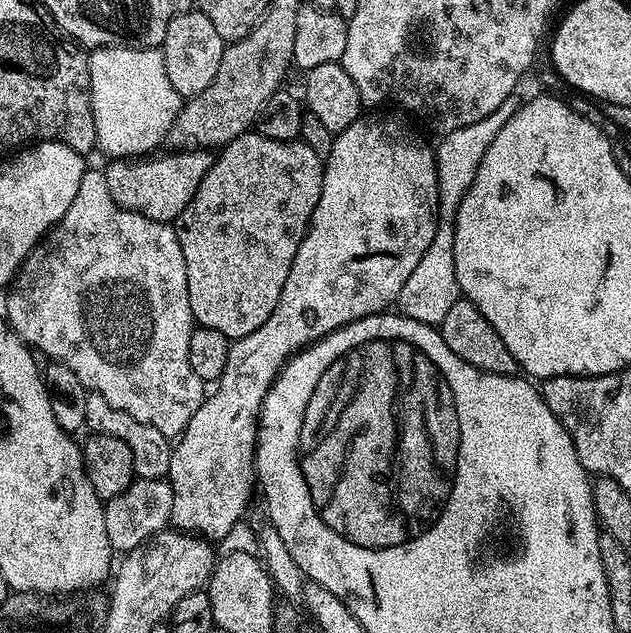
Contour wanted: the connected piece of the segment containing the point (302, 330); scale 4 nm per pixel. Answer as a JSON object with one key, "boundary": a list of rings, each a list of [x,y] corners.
{"boundary":[[[358,117],[351,127],[336,134],[329,156],[324,158],[325,174],[323,175],[323,191],[319,195],[319,203],[311,215],[309,230],[305,232],[303,243],[299,243],[299,251],[295,251],[295,263],[291,263],[291,272],[287,275],[287,283],[283,285],[283,295],[279,295],[279,303],[275,303],[275,311],[271,311],[271,319],[259,327],[259,331],[251,331],[251,335],[238,337],[229,346],[227,355],[227,367],[223,367],[223,375],[212,386],[211,392],[206,396],[205,402],[191,415],[191,423],[187,423],[185,432],[172,446],[171,467],[167,478],[171,491],[173,492],[173,506],[169,516],[172,528],[202,535],[207,539],[220,539],[226,536],[233,524],[242,520],[246,515],[245,508],[255,493],[255,482],[257,481],[257,431],[261,408],[265,403],[265,397],[269,389],[276,381],[277,376],[289,363],[289,358],[297,356],[302,349],[308,349],[316,341],[321,340],[326,333],[334,333],[335,330],[343,328],[364,317],[370,317],[376,313],[386,312],[396,302],[398,295],[403,291],[403,283],[411,279],[411,271],[415,271],[415,263],[423,259],[423,251],[431,247],[431,239],[435,239],[437,230],[437,159],[432,144],[428,145],[421,137],[416,137],[405,125],[397,121],[388,121],[385,117]]]}

